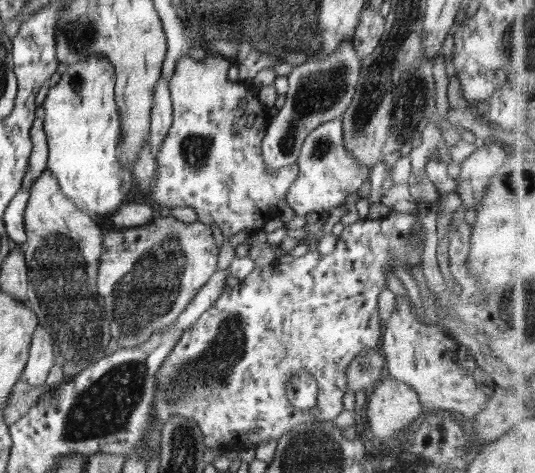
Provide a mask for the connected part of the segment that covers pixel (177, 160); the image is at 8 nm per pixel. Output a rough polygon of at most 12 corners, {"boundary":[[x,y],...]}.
{"boundary":[[180,56],[148,202],[223,236],[276,216],[269,112],[232,60]]}

